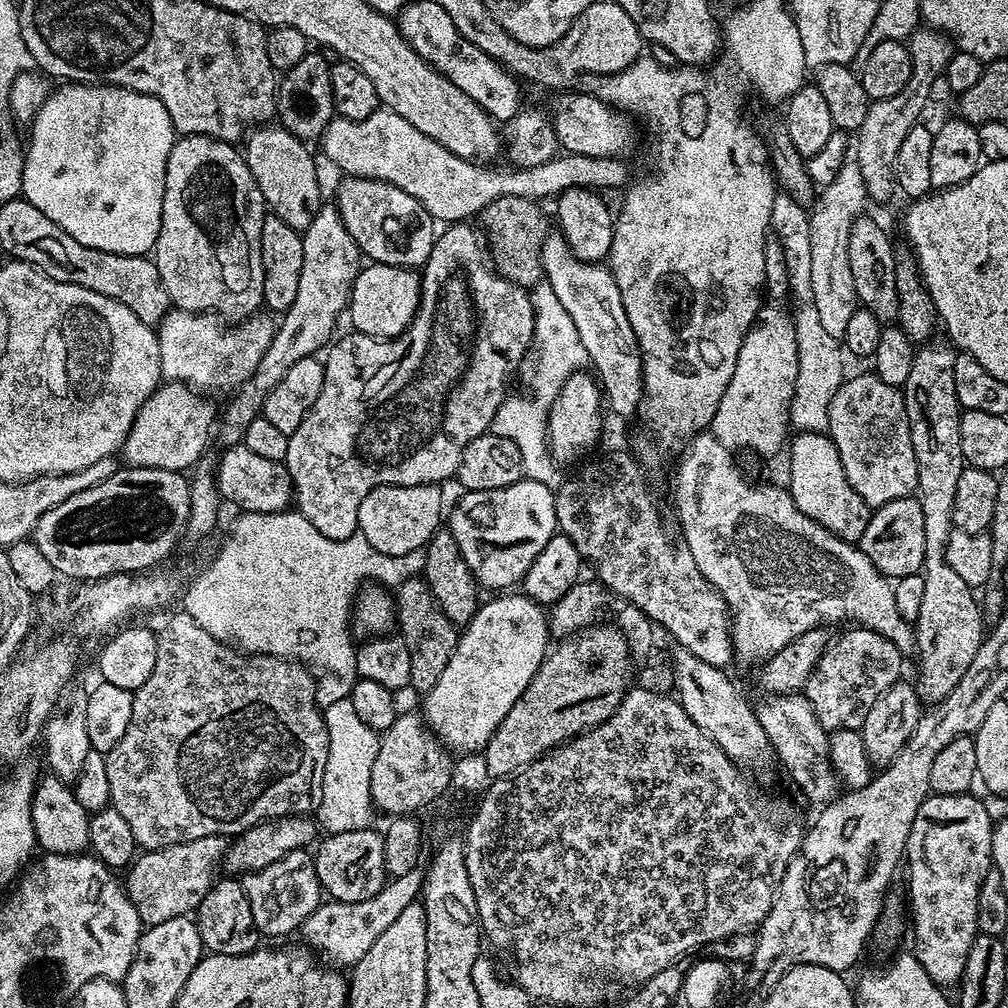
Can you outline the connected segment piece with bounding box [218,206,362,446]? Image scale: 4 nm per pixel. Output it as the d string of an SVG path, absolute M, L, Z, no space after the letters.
M332 206L321 207L314 222L303 229L302 235L302 275L298 278L298 295L287 312L279 317L274 338L266 354L262 354L262 362L258 362L254 374L250 374L245 384L231 395L229 400L232 401L225 406L224 412L222 408L222 415L218 420L221 445L231 446L243 441L250 422L254 422L254 418L263 413L266 398L270 390L274 390L274 386L282 380L282 374L286 374L286 370L294 366L294 362L307 356L316 356L319 348L327 349L340 315L345 315L352 294L352 284L362 267L359 246L354 238L350 238L350 230L346 230L340 213Z

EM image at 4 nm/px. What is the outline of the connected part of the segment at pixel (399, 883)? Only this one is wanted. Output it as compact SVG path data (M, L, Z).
M416 867L410 870L407 874L398 875L389 879L382 890L373 898L363 899L360 902L342 902L341 900L326 900L323 901L319 907L312 912L310 918L304 920L301 924L300 934L303 934L306 941L304 941L317 955L319 954L328 961L334 963L331 965L340 966L336 964L346 964L346 966L353 966L357 961L368 952L374 944L374 941L379 938L384 931L389 928L397 919L398 915L402 913L408 905L415 903L419 894L424 889L424 873L423 867Z

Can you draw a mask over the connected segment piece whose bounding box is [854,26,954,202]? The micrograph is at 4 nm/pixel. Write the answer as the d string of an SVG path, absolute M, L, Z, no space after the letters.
M927 26L917 28L906 43L912 63L910 79L906 81L906 86L902 86L902 90L898 90L898 94L894 94L894 98L882 98L869 103L866 118L854 136L854 159L862 170L862 182L868 191L868 199L872 202L888 200L892 195L897 195L898 146L902 146L910 129L917 127L919 120L916 119L923 114L924 107L932 100L930 86L934 86L934 81L943 76L944 67L950 62L954 51L951 36Z

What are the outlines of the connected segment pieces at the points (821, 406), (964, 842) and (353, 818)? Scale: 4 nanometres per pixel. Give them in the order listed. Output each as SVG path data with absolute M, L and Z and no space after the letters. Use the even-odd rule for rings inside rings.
M777 191L772 211L772 227L775 239L780 241L784 251L784 265L788 275L786 291L792 299L793 337L798 342L798 374L794 382L792 405L788 411L788 423L797 433L824 432L828 426L830 402L846 379L844 373L845 349L822 327L818 306L814 302L812 285L812 260L810 258L810 212L800 205L786 191Z
M929 794L918 806L918 814L914 814L914 822L910 826L910 838L906 849L906 868L908 864L908 896L912 899L912 932L916 935L916 949L914 955L916 961L926 970L934 983L941 988L948 990L950 986L959 985L962 974L966 970L966 958L970 954L970 946L977 938L976 923L978 922L978 890L982 890L982 878L986 878L988 869L993 867L992 863L992 829L994 821L987 813L986 806L980 796L965 794L962 796L937 796Z
M351 699L334 702L328 708L323 709L322 715L328 731L328 757L322 774L322 786L318 789L319 827L328 834L371 828L374 824L372 821L374 809L370 794L370 770L374 770L374 758L378 758L380 736L374 730L370 730L370 726L366 726L366 722L362 722L362 718L358 718L358 714L354 714Z

